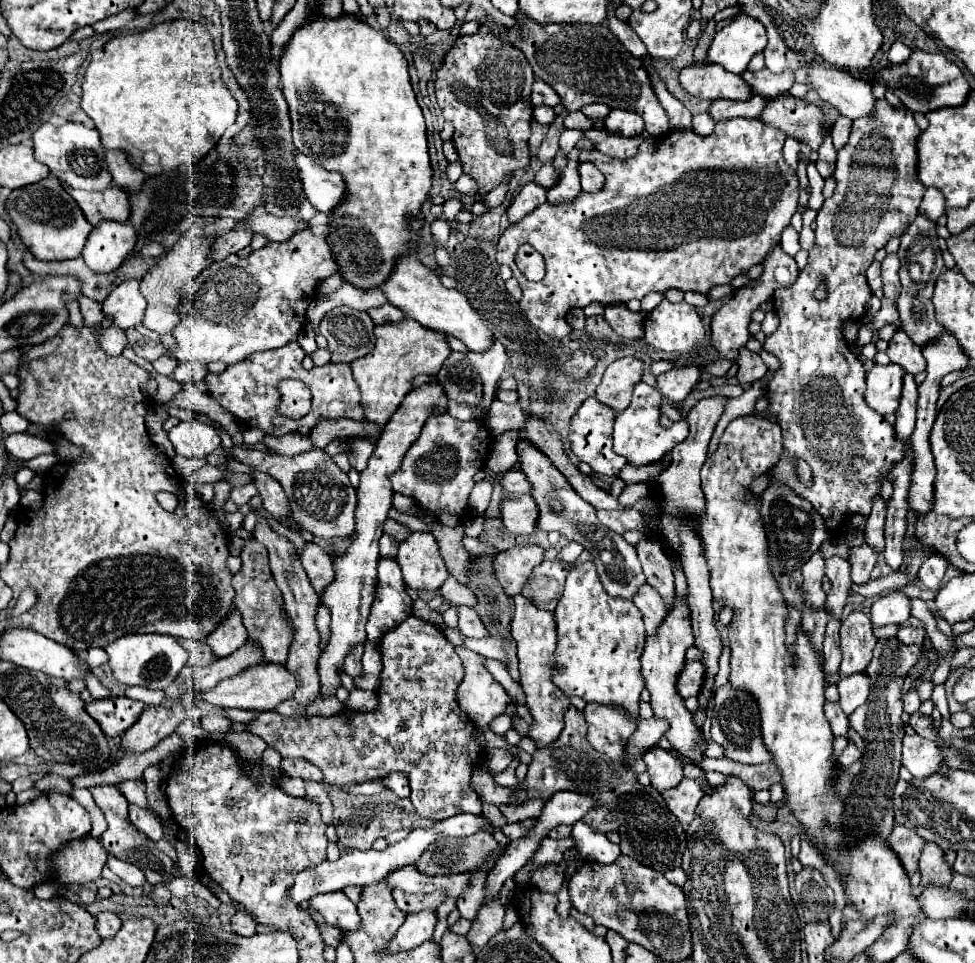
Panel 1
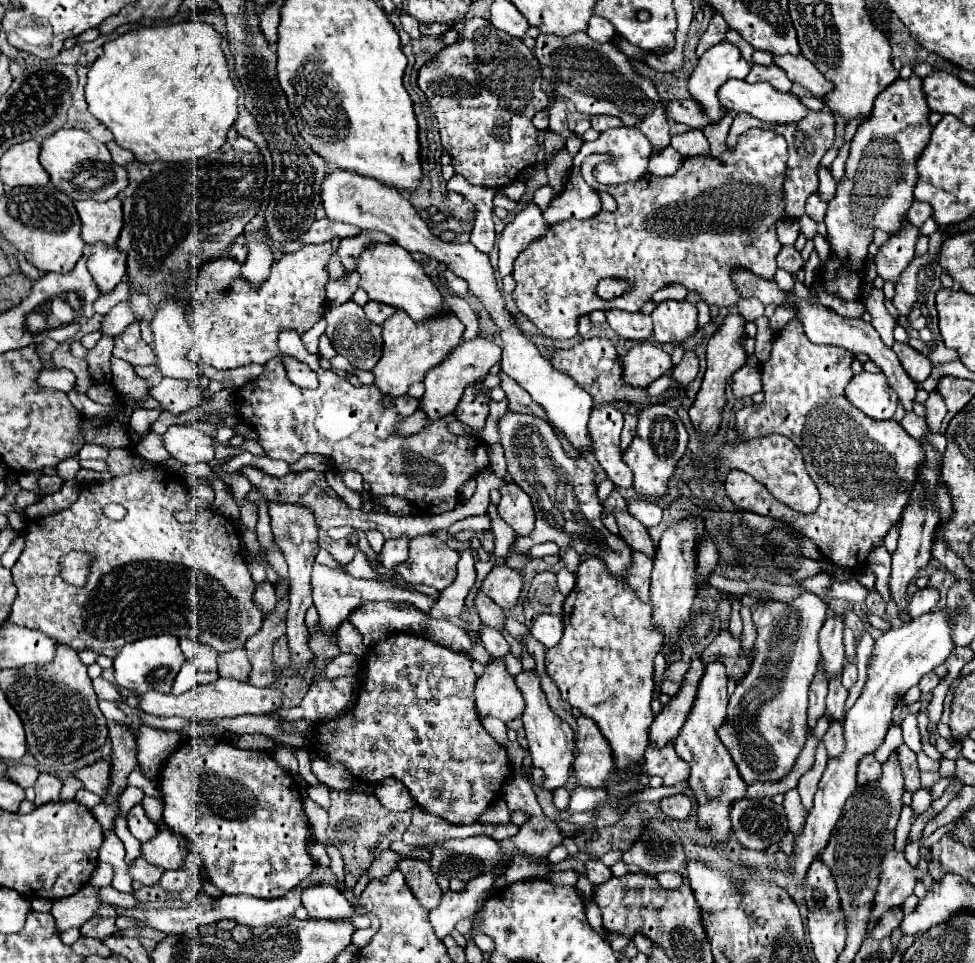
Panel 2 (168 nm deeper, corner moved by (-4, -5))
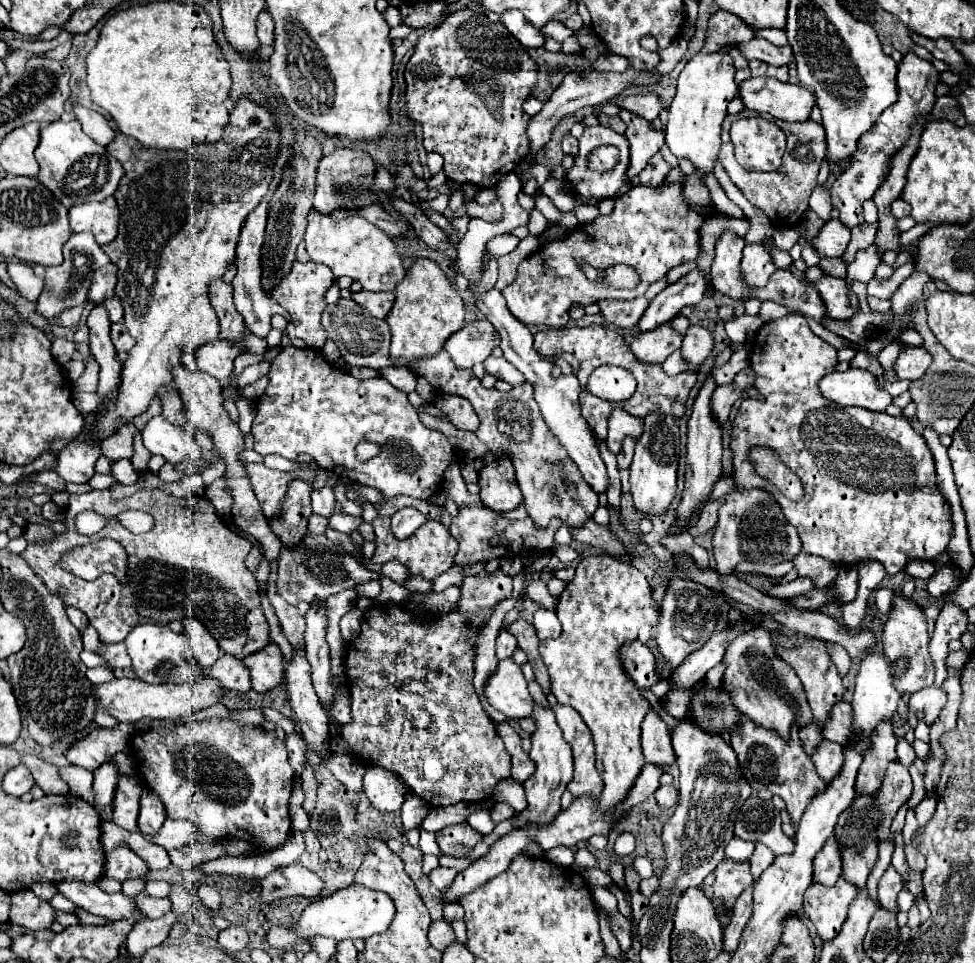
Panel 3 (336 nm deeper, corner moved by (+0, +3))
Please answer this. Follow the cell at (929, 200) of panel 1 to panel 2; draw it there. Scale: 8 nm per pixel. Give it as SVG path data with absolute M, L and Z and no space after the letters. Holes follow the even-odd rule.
M914 202L908 210L908 222L914 226L922 226L928 218L932 218L932 206L928 206L926 202Z

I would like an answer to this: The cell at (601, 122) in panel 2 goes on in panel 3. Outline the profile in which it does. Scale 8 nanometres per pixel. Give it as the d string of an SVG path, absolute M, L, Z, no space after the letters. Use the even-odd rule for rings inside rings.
M600 114L600 124L602 124L602 126L608 126L608 128L612 128L612 130L616 130L618 134L624 134L624 132L626 132L626 126L624 126L624 122L622 122L620 116Z

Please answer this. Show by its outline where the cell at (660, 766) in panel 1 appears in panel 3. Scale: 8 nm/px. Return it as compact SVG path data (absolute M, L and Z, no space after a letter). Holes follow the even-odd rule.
M654 708L648 710L642 722L642 750L646 762L668 766L674 762L674 750L670 742L670 730Z

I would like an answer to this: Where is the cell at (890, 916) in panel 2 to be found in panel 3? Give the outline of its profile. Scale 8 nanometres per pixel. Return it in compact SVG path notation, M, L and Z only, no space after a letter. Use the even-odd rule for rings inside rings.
M888 866L886 872L884 872L884 876L882 876L880 882L878 882L880 904L882 904L886 910L898 912L898 908L896 908L896 896L898 896L900 890L902 890L902 878L900 878L900 874L894 870L894 866Z

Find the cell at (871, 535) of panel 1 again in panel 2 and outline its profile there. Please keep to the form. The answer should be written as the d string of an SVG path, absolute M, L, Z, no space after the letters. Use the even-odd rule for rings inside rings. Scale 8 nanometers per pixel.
M884 544L874 546L872 552L868 554L868 568L876 574L876 590L882 594L882 598L888 602L890 592L888 592L888 578L890 578L890 552L886 550Z

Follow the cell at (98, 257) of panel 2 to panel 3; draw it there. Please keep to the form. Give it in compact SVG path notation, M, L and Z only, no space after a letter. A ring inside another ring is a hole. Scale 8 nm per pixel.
M108 264L100 270L94 272L92 276L92 284L88 288L88 300L92 300L94 304L100 304L108 298L114 296L114 286L116 286L116 266Z

